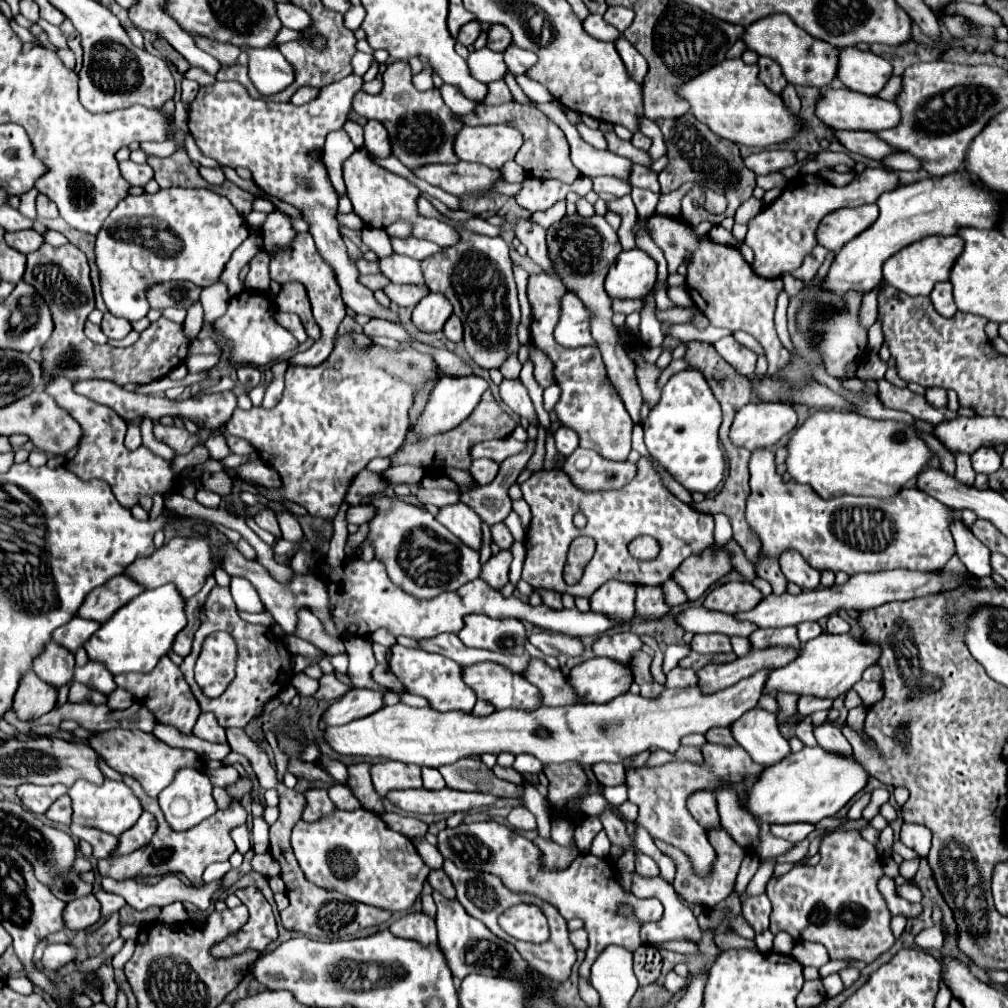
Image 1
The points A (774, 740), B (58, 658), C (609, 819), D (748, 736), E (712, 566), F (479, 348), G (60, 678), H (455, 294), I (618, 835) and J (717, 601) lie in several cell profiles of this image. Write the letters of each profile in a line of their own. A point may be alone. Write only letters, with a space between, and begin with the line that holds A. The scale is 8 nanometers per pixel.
A D
B G
C I
E
F H
J

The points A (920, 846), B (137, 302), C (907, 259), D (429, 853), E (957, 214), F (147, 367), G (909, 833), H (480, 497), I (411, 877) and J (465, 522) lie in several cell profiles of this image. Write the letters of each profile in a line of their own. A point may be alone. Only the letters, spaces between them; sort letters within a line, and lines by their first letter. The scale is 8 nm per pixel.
A G
B
C
D
E
F
H
I
J

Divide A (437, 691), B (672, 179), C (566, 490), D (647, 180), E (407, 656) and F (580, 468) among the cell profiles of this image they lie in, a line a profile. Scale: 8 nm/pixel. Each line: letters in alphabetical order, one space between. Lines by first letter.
A E
B
C
D
F

